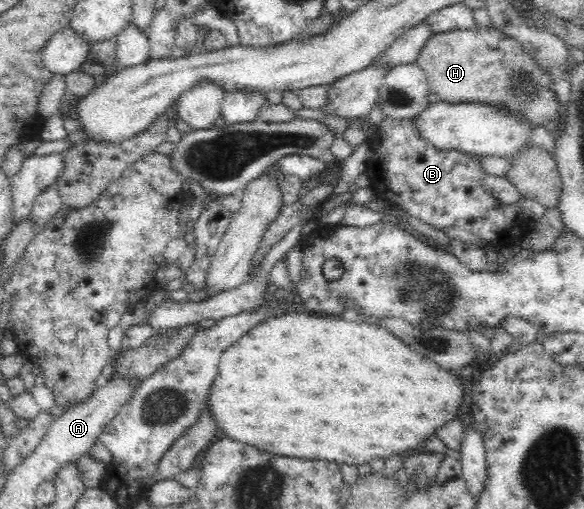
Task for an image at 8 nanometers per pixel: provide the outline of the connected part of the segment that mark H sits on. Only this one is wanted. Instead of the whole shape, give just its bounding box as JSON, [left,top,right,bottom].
[415,28,562,126]

